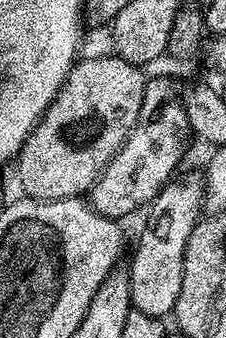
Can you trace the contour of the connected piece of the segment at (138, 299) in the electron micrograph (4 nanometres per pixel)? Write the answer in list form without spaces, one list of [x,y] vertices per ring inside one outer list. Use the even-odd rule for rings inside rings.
[[[200,170],[189,171],[185,176],[174,177],[162,189],[147,208],[149,216],[145,228],[137,239],[133,260],[127,264],[131,307],[148,315],[168,316],[175,301],[179,301],[179,285],[183,285],[183,253],[187,249],[187,237],[202,218],[205,202],[205,181]]]

